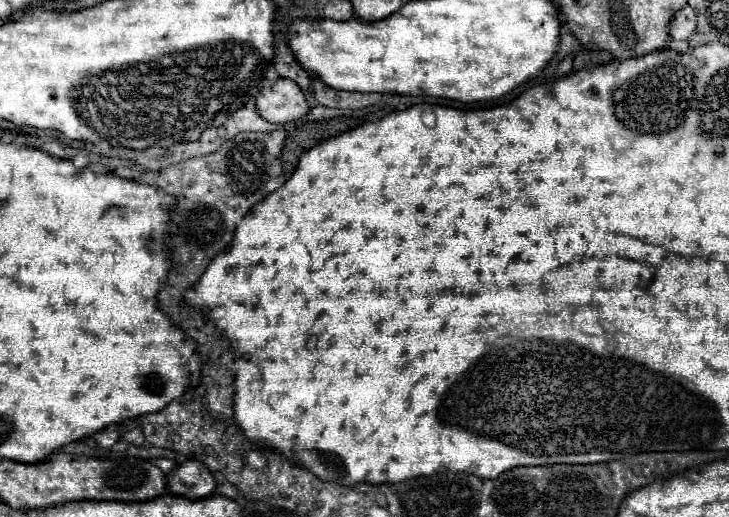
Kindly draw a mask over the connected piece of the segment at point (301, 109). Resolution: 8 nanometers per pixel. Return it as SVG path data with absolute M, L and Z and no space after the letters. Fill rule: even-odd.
M278 79L276 83L264 81L256 107L270 123L290 123L302 119L310 109L302 89L290 79Z

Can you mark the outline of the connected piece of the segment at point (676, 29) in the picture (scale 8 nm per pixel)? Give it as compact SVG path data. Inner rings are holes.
M684 7L670 23L672 39L690 39L696 33L696 11L692 7Z

